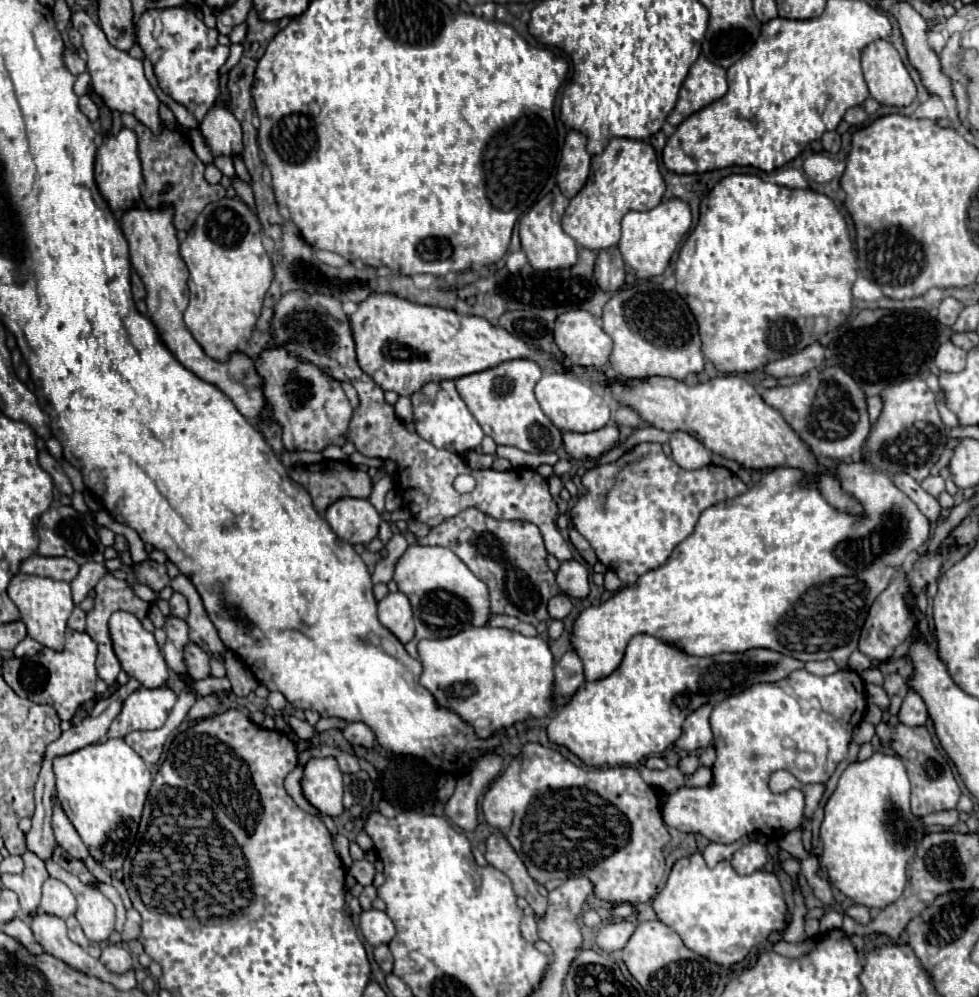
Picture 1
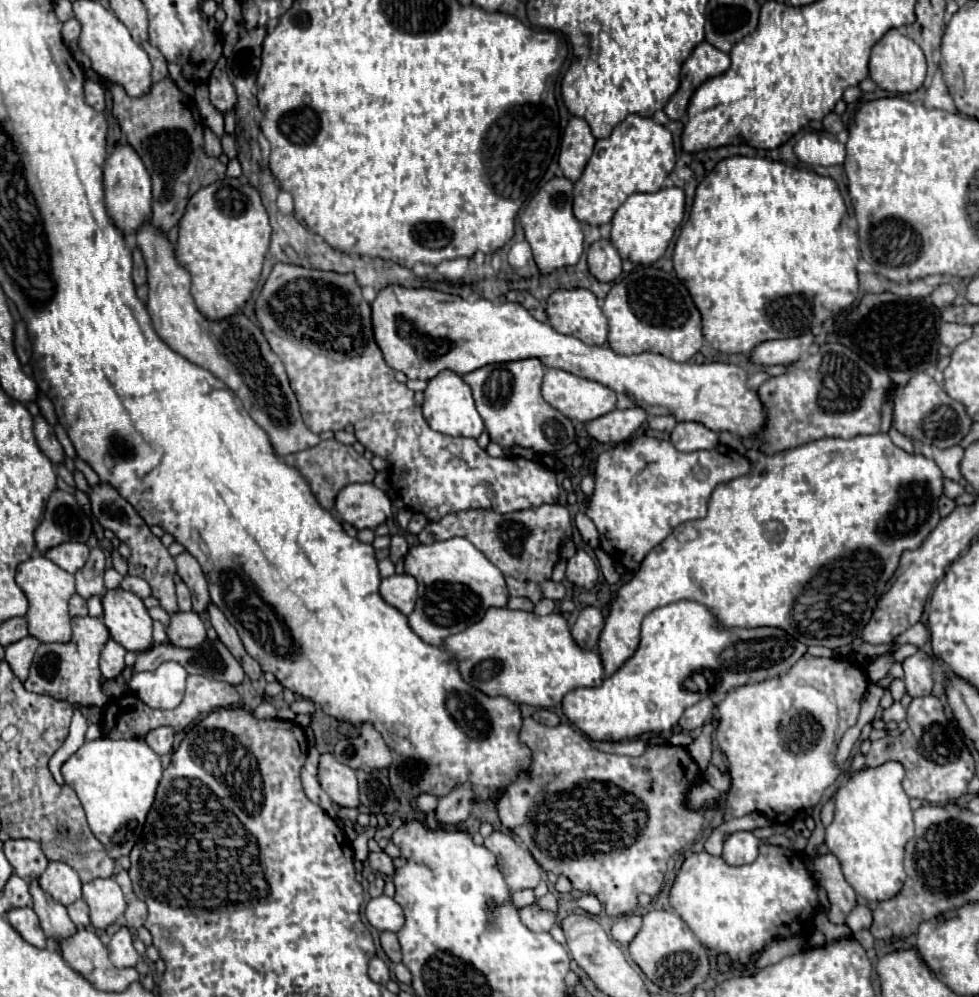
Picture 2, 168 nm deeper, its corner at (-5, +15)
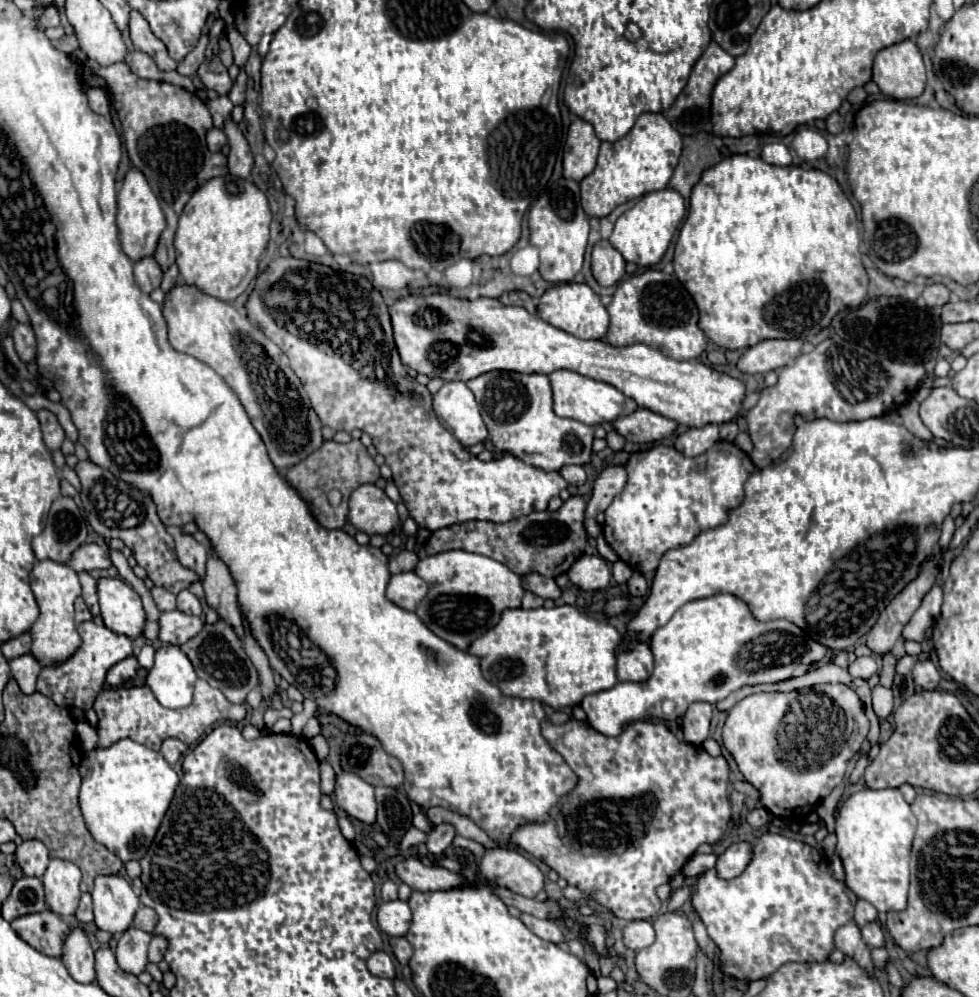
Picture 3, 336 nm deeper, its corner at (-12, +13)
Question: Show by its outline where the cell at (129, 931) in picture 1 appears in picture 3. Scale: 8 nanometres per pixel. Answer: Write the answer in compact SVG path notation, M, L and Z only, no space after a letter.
M140 907L140 909L136 911L134 921L132 921L134 927L138 927L138 929L142 929L142 931L148 931L148 933L154 931L156 923L158 923L158 915L156 915L156 911L150 909L150 907Z

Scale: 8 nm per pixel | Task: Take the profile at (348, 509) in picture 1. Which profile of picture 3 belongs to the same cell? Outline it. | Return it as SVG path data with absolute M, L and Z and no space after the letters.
M360 485L352 491L348 501L350 523L368 535L388 535L398 523L396 505L376 485Z

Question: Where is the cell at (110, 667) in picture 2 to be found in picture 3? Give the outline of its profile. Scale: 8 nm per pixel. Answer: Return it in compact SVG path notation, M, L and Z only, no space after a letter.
M128 657L128 659L116 663L116 665L108 671L108 675L106 675L106 683L108 683L110 687L120 687L120 685L124 685L128 679L134 677L136 667L138 667L136 657Z

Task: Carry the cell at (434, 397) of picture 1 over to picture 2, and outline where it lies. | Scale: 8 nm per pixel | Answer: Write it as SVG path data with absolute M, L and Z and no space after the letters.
M449 369L441 371L437 377L433 377L427 383L427 389L423 393L425 393L423 415L433 431L439 431L439 433L451 435L451 437L473 437L473 439L477 439L485 431L483 419L479 417L479 413L475 409L471 389L457 373L449 371Z

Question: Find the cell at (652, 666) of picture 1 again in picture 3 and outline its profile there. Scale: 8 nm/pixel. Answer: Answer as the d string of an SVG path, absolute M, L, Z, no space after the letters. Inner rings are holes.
M718 593L712 597L696 599L680 607L674 617L652 635L652 651L654 651L654 673L644 683L616 683L616 687L598 691L592 695L586 695L582 699L582 709L586 711L588 723L610 737L616 737L622 733L622 729L638 719L678 719L686 713L688 705L694 701L706 701L710 705L722 701L732 691L744 687L744 685L758 685L758 683L776 683L782 679L788 679L792 671L798 665L810 665L824 659L828 653L828 647L822 643L816 643L808 633L804 633L800 627L796 627L790 621L758 621L748 603L736 595L730 593ZM672 699L676 703L674 713L664 713L662 705L664 701Z

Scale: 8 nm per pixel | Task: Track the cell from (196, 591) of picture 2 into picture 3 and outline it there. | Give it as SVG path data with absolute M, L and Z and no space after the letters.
M168 527L168 533L176 541L176 555L184 567L194 569L200 577L204 577L206 571L206 559L208 559L208 549L200 545L192 535L184 533L182 527Z

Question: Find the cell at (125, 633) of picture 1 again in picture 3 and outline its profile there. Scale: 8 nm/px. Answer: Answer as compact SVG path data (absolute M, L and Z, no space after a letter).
M98 579L98 603L104 625L114 633L138 637L142 633L146 613L140 595L122 579Z

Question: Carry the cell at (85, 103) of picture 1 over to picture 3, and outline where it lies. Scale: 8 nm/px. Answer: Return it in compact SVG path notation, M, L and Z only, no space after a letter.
M92 87L92 89L86 91L86 97L88 97L88 105L90 105L90 109L94 113L104 115L104 117L110 113L110 97L108 97L108 93L104 89Z

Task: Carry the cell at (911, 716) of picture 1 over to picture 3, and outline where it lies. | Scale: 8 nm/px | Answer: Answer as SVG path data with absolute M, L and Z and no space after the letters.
M926 661L926 663L918 663L912 671L912 677L916 681L916 685L920 685L922 689L926 691L934 691L938 689L938 683L940 683L940 671L934 667L932 661Z

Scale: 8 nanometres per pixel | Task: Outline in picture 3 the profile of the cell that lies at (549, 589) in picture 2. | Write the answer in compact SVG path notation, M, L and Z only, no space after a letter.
M522 575L522 585L524 589L530 589L534 595L542 599L558 599L560 597L560 587L554 583L554 579L548 579L544 575Z

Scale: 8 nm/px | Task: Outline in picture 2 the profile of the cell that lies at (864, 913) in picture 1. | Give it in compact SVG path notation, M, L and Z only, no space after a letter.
M855 905L853 911L847 917L847 927L855 933L861 929L869 929L873 917L871 917L871 909L867 905Z

